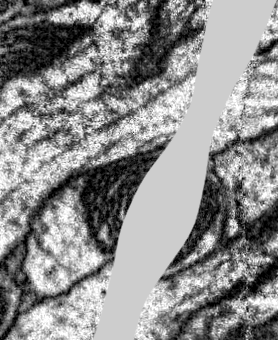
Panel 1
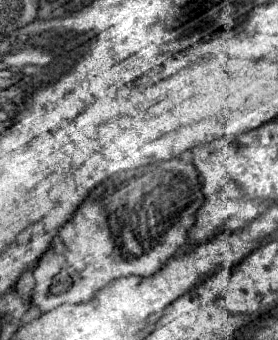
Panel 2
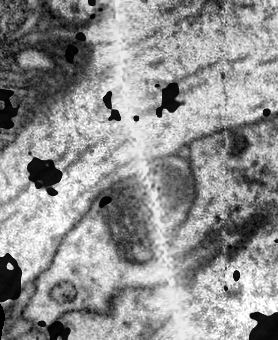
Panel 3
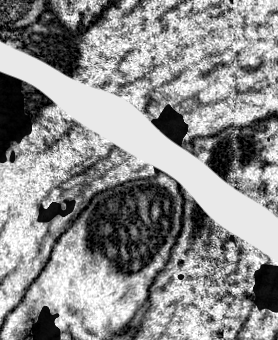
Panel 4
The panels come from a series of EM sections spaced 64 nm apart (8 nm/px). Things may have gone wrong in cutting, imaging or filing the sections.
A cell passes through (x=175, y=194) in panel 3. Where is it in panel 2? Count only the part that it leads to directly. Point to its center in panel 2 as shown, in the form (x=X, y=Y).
(x=105, y=241)

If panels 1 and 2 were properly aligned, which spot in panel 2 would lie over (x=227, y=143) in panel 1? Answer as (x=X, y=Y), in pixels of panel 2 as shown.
(x=212, y=137)

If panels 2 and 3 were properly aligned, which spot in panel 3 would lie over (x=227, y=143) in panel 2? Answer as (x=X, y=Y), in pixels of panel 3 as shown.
(x=225, y=137)

